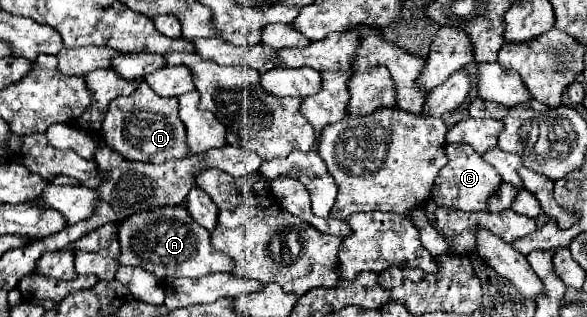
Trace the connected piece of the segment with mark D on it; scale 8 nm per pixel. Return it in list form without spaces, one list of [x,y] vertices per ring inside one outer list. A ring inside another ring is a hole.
[[[141,81],[133,95],[117,97],[111,101],[101,125],[101,137],[109,149],[117,151],[127,161],[163,163],[169,159],[185,157],[189,153],[185,145],[185,129],[179,121],[177,109],[177,97],[159,97],[145,81]],[[133,125],[137,129],[133,129]]]

